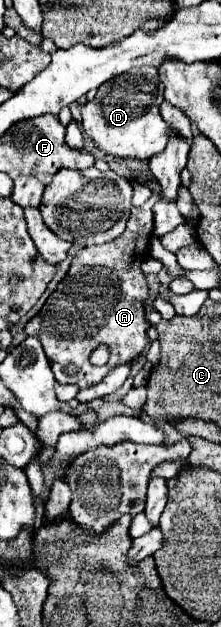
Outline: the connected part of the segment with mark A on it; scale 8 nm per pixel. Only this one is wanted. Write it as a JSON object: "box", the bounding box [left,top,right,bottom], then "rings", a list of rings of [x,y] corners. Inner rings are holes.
{"box":[25,193,163,389],"rings":[[[151,193],[151,197],[141,205],[131,209],[131,217],[125,233],[121,233],[115,241],[95,247],[83,247],[75,253],[67,275],[61,279],[57,289],[49,295],[41,311],[25,325],[27,335],[35,335],[45,355],[51,363],[55,379],[59,383],[75,383],[79,389],[85,389],[93,383],[99,383],[111,367],[93,367],[89,363],[89,353],[99,345],[107,343],[113,351],[113,369],[117,365],[125,365],[135,359],[145,347],[145,301],[149,297],[149,287],[145,273],[141,271],[141,263],[149,257],[149,241],[141,243],[141,253],[137,249],[139,235],[151,239],[153,229],[153,205],[155,201],[163,201],[163,193]],[[67,281],[101,281],[101,291],[81,291],[71,289]],[[63,365],[77,365],[75,375],[65,375]]]}

